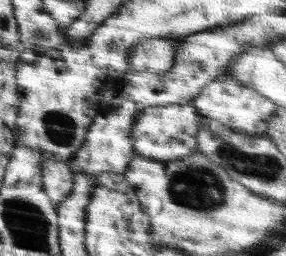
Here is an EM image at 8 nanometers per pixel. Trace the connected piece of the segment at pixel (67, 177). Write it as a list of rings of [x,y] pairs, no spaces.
[[[45,159],[41,164],[42,183],[46,193],[56,205],[61,204],[74,185],[74,174],[67,164],[55,159]]]

